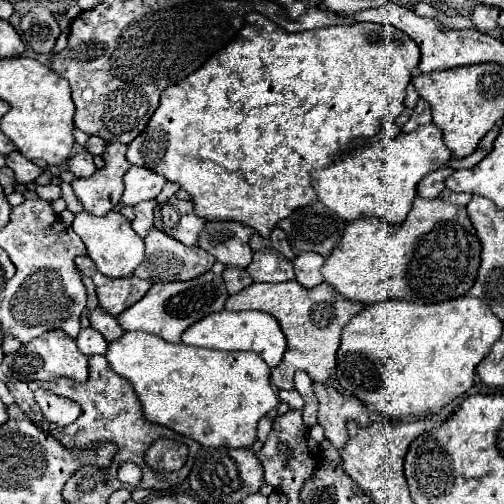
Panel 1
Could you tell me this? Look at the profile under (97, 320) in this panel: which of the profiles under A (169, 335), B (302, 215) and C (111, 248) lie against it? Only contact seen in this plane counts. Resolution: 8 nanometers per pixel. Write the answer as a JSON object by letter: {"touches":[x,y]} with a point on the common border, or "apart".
{"A":{"touches":[119,324]},"B":"apart","C":"apart"}

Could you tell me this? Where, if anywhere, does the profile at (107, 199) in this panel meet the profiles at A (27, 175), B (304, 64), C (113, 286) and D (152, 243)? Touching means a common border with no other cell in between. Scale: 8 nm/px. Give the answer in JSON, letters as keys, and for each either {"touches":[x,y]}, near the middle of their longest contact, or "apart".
{"A":"apart","B":{"touches":[126,156]},"C":"apart","D":"apart"}

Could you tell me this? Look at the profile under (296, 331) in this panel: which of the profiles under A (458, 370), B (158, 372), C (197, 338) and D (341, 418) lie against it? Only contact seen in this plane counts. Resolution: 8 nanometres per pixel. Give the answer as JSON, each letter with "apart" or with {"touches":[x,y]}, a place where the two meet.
{"A":{"touches":[339,347]},"B":{"touches":[270,378]},"C":{"touches":[277,323]},"D":{"touches":[328,384]}}

